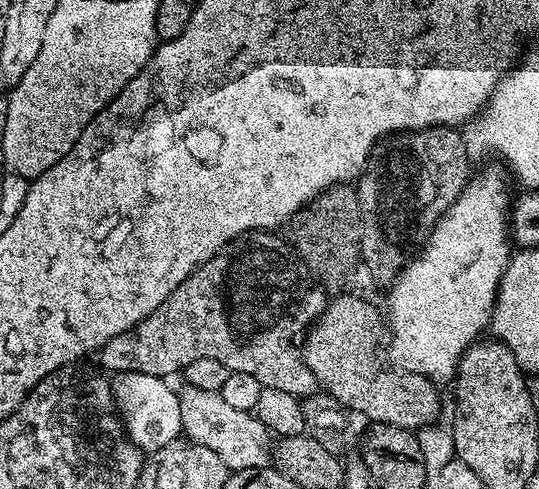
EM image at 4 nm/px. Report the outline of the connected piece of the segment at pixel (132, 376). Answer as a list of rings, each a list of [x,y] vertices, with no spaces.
[[[133,370],[111,379],[112,401],[123,421],[125,435],[141,452],[157,450],[181,437],[180,395],[166,383],[164,378]]]

